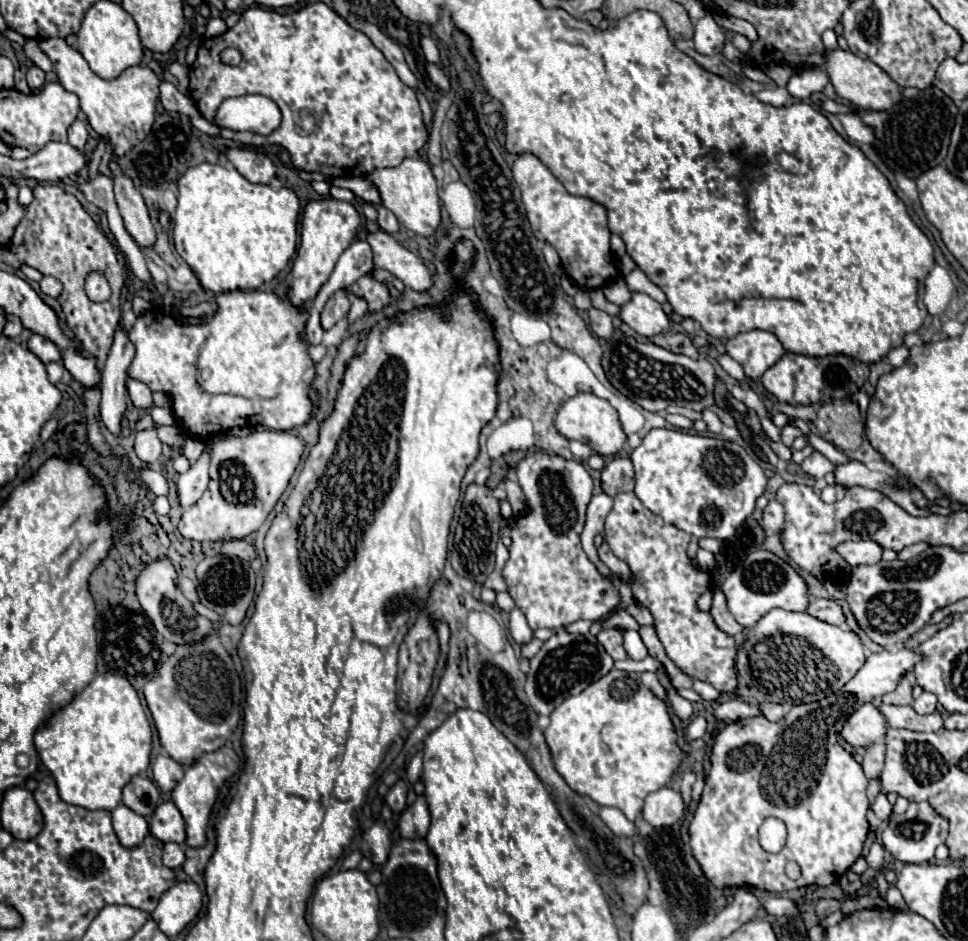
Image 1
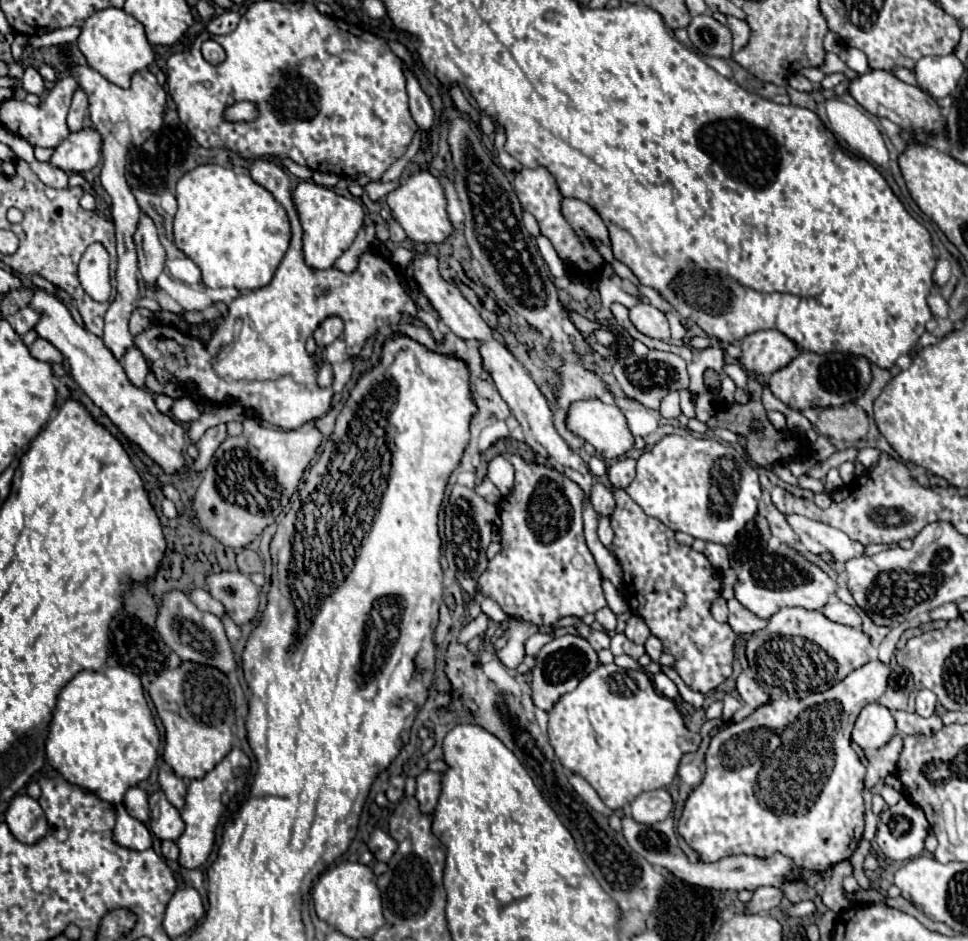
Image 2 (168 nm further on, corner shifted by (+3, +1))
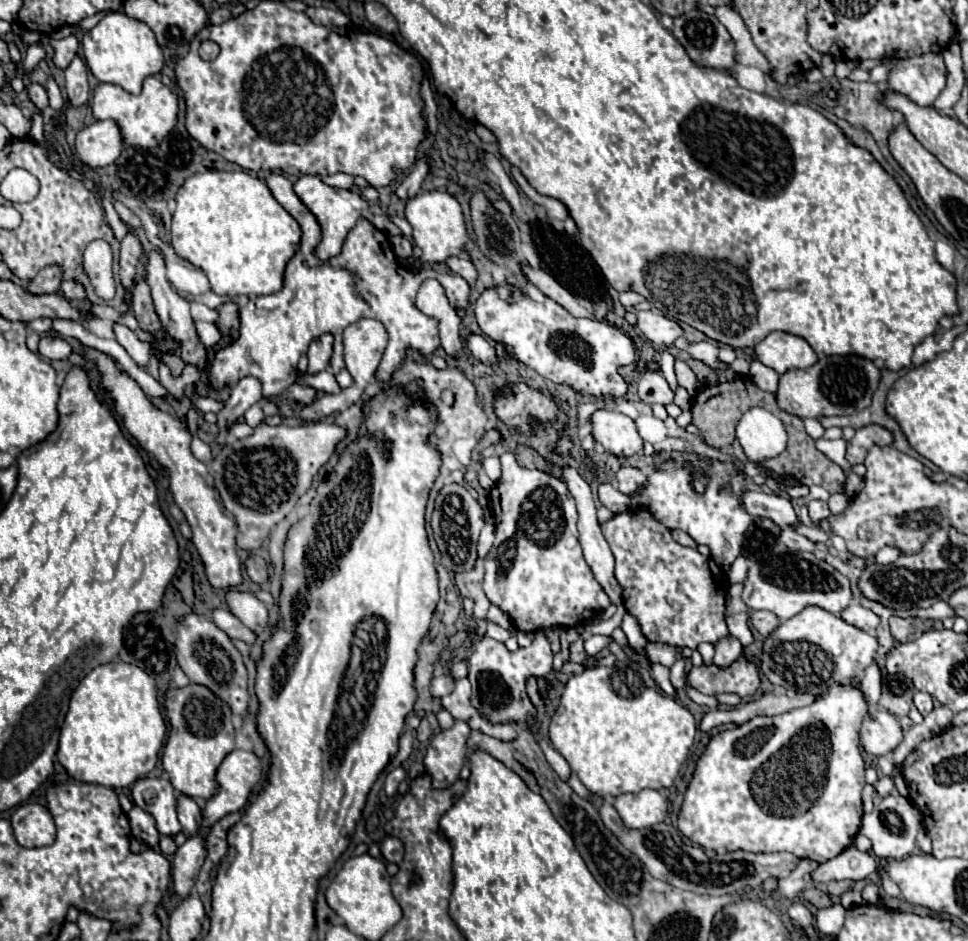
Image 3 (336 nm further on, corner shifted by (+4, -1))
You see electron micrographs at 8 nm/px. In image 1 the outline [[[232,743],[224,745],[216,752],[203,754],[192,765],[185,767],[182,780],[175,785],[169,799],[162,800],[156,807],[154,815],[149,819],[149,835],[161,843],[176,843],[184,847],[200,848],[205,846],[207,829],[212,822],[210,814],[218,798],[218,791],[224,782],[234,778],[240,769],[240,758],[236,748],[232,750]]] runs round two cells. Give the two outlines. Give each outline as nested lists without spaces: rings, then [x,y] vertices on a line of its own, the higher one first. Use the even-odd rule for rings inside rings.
[[[231,744],[224,745],[216,752],[203,754],[192,765],[185,767],[182,780],[179,780],[169,796],[169,800],[180,810],[180,814],[185,820],[186,840],[184,847],[200,848],[207,842],[206,832],[212,822],[210,814],[212,814],[212,807],[218,798],[218,791],[225,784],[224,782],[234,778],[240,769],[239,754],[236,748],[232,750]]]
[[[169,799],[162,800],[149,821],[149,835],[161,843],[185,845],[186,825],[180,810]]]

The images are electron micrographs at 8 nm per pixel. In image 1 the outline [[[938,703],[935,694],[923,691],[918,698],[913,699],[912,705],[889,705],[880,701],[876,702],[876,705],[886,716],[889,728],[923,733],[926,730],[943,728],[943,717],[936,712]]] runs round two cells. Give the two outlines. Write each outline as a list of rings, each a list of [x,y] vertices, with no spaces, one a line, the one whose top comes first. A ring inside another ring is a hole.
[[[923,691],[917,698],[913,699],[912,708],[917,714],[925,715],[936,712],[936,705],[938,704],[935,694],[932,692]]]
[[[876,702],[877,708],[886,716],[889,728],[906,729],[923,733],[926,730],[942,729],[944,725],[943,717],[939,712],[932,714],[917,714],[912,705],[899,706]]]

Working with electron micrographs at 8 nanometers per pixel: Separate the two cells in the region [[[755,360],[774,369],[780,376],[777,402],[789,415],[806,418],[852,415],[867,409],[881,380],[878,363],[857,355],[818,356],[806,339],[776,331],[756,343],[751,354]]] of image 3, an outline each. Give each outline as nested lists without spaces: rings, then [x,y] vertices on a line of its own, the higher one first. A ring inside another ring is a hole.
[[[776,331],[756,343],[751,354],[755,360],[782,376],[790,369],[806,369],[819,361],[819,356],[806,339]]]
[[[857,355],[819,356],[819,361],[806,369],[790,369],[780,376],[777,402],[789,415],[806,418],[852,415],[867,409],[881,380],[878,363]]]

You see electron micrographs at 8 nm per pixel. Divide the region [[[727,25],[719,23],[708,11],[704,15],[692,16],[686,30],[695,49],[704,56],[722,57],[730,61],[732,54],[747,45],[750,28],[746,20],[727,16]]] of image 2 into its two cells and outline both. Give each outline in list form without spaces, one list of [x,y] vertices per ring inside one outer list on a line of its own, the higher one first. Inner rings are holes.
[[[709,11],[704,15],[692,16],[686,30],[694,48],[704,56],[722,57],[730,61],[734,54],[731,30],[714,19]]]
[[[727,16],[726,18],[727,26],[732,33],[732,50],[734,53],[738,53],[749,41],[749,24],[746,23],[746,20],[740,21],[736,17]]]

